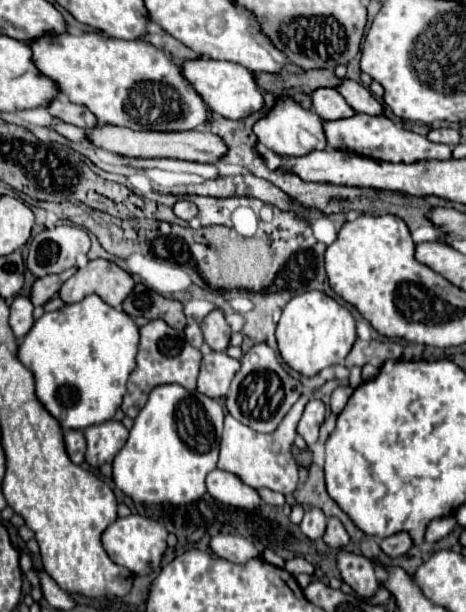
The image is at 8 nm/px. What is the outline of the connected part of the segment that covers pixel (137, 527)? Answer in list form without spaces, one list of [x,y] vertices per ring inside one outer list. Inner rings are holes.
[[[131,514],[131,516],[117,518],[115,522],[111,522],[101,538],[103,538],[105,552],[109,554],[109,558],[129,568],[133,574],[141,574],[141,576],[153,574],[155,570],[161,568],[161,558],[167,550],[167,530],[159,522],[139,516],[139,514]]]

